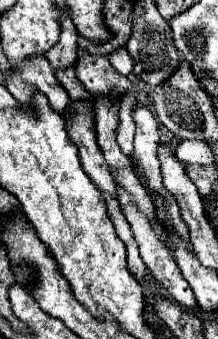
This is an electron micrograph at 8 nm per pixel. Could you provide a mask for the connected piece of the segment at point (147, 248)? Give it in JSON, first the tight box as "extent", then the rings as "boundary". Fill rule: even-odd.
{"extent":[116,181,198,309],"boundary":[[[116,181],[116,195],[118,195],[118,201],[120,201],[122,213],[124,213],[126,221],[130,223],[130,229],[132,229],[132,233],[134,233],[134,239],[136,239],[136,243],[138,243],[138,247],[140,247],[140,255],[142,255],[142,259],[144,259],[148,271],[158,279],[158,283],[160,283],[162,287],[168,289],[168,293],[176,299],[176,303],[180,303],[182,307],[188,307],[188,309],[198,307],[198,303],[196,303],[196,299],[194,299],[194,293],[190,291],[190,285],[186,283],[184,275],[178,271],[178,265],[174,263],[174,257],[172,257],[170,249],[156,237],[156,231],[154,231],[152,223],[148,221],[148,217],[146,217],[146,215],[138,209],[138,205],[134,203],[134,195],[132,195],[128,189],[124,189],[118,181]]]}

